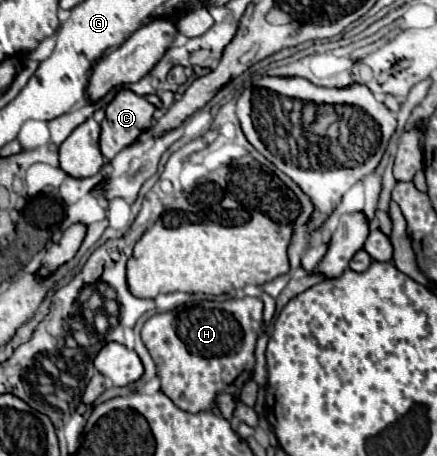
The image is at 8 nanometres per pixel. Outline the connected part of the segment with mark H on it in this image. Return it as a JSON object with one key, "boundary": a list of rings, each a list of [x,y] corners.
{"boundary":[[[256,297],[244,299],[226,299],[226,301],[200,301],[188,303],[176,311],[156,313],[142,327],[142,341],[148,347],[158,377],[162,381],[162,391],[184,411],[200,413],[216,407],[216,395],[230,393],[232,397],[240,395],[242,385],[252,377],[256,357],[256,339],[262,331],[262,301]]]}

